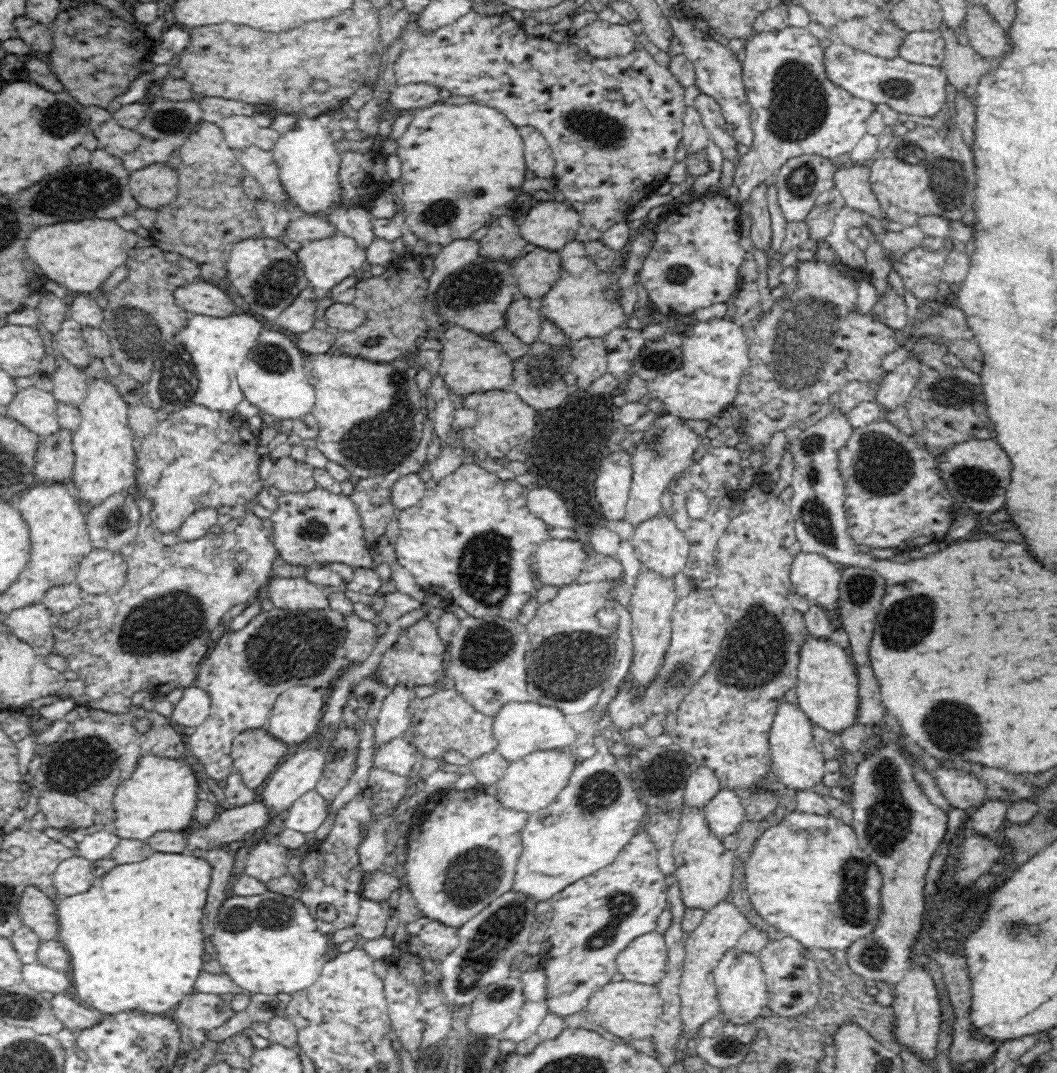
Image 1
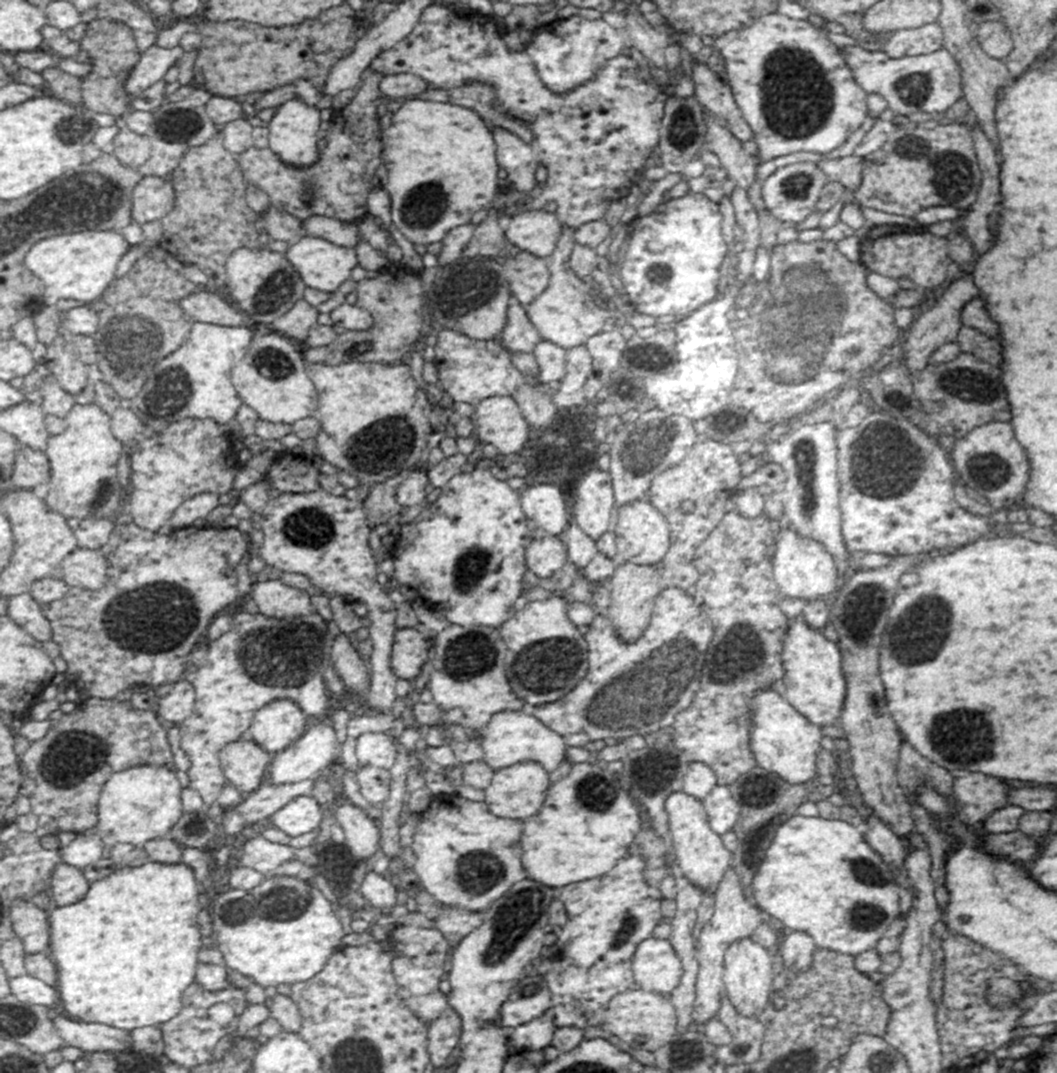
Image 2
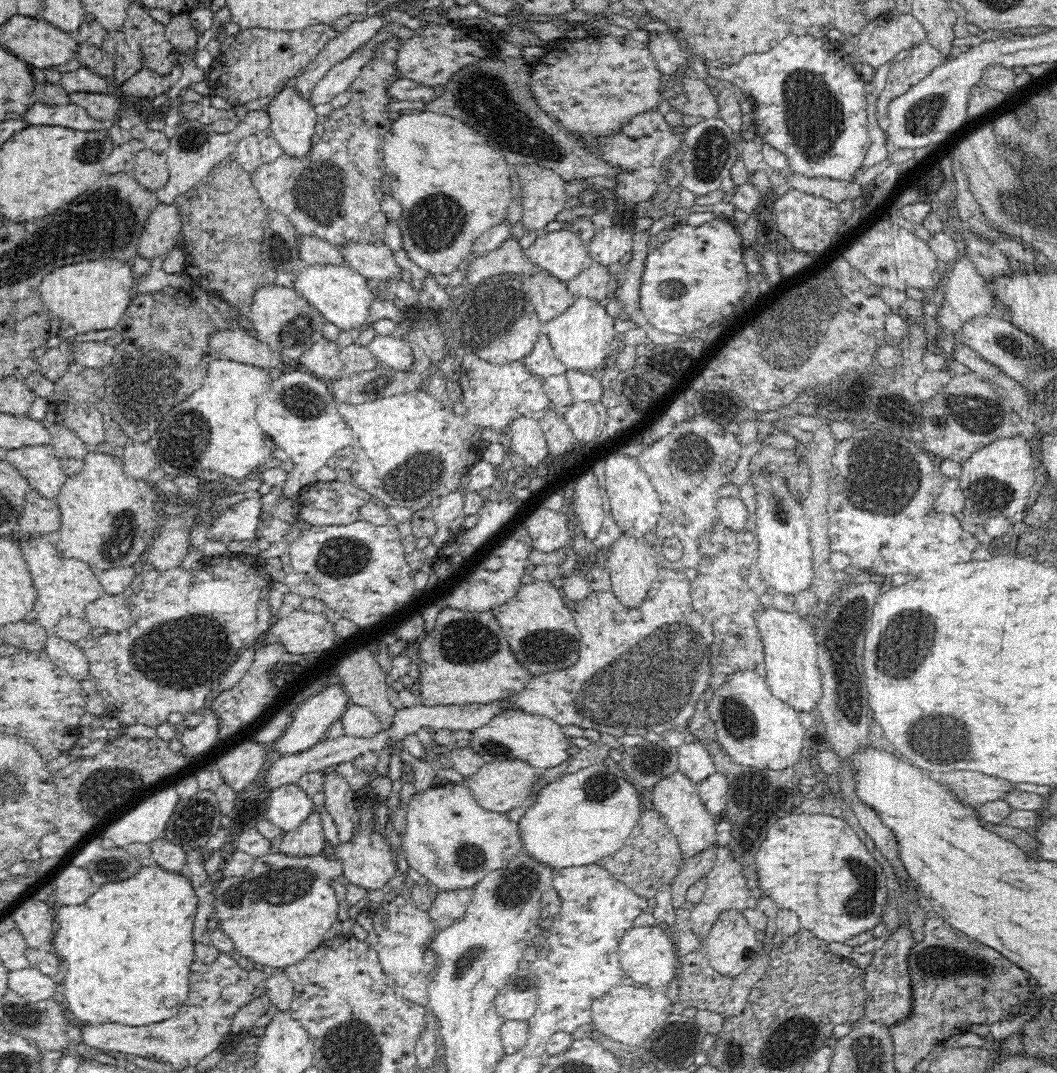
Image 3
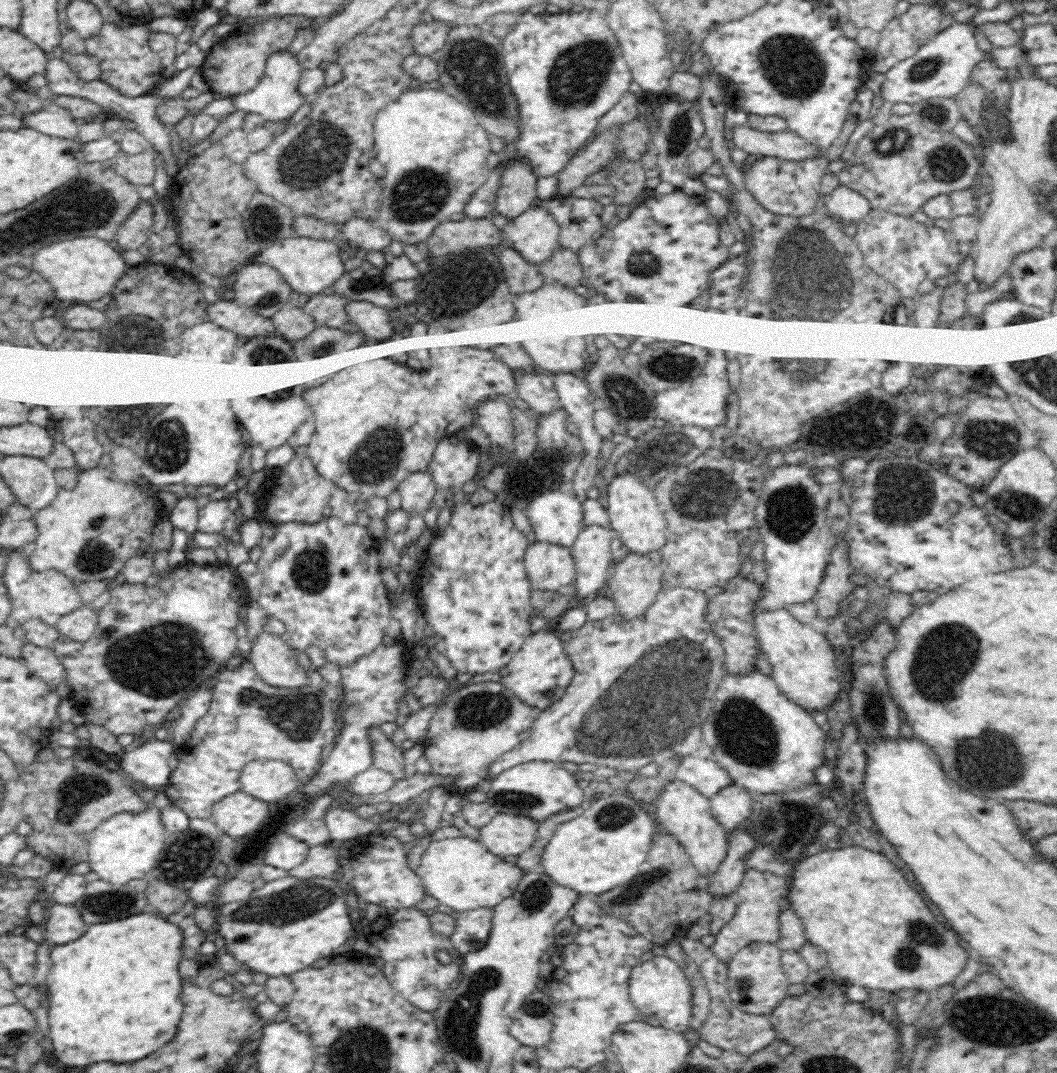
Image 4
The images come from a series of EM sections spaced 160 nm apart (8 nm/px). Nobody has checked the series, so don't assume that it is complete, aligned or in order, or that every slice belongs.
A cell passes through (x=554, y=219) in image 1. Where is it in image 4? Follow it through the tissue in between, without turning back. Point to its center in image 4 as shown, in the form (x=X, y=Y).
(x=535, y=235)

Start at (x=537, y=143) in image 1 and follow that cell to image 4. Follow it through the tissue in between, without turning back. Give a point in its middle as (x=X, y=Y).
(x=518, y=186)

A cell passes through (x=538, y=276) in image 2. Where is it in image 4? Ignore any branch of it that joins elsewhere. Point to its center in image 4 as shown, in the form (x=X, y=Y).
(x=522, y=277)

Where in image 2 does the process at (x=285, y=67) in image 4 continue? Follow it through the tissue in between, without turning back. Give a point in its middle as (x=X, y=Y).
(x=293, y=130)

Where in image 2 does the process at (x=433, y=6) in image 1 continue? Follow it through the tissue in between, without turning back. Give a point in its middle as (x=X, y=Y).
(x=400, y=23)

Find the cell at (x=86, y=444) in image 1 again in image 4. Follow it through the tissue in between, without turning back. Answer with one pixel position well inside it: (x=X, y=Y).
(x=89, y=533)

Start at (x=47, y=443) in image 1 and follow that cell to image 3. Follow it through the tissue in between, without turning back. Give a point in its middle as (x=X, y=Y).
(x=41, y=516)

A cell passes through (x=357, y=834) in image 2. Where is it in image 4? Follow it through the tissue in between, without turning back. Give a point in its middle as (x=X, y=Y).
(x=346, y=825)

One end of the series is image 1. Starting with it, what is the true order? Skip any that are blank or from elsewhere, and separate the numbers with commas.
1, 2, 3, 4

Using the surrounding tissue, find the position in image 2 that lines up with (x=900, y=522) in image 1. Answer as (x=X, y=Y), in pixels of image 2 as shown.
(x=903, y=520)

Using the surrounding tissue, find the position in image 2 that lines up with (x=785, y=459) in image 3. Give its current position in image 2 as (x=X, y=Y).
(x=796, y=464)

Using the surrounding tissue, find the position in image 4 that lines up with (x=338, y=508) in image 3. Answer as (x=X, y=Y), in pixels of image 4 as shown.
(x=303, y=496)

